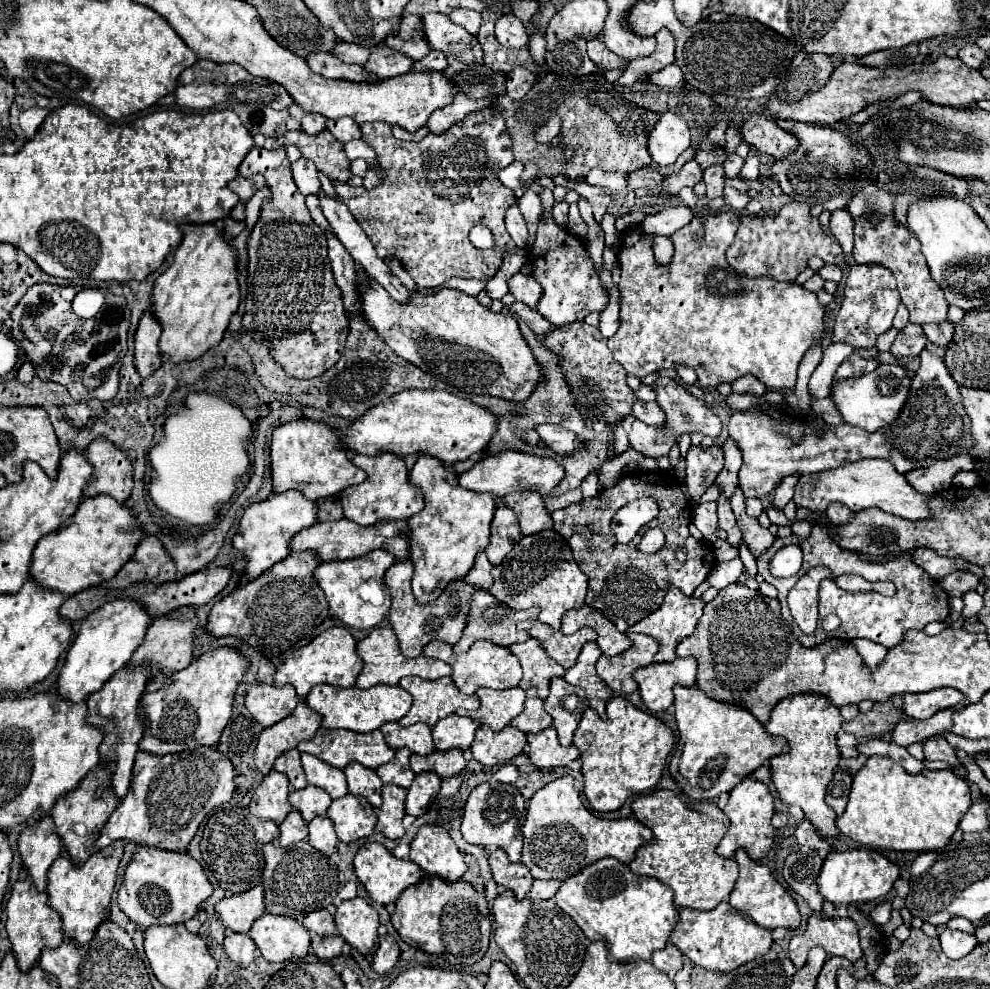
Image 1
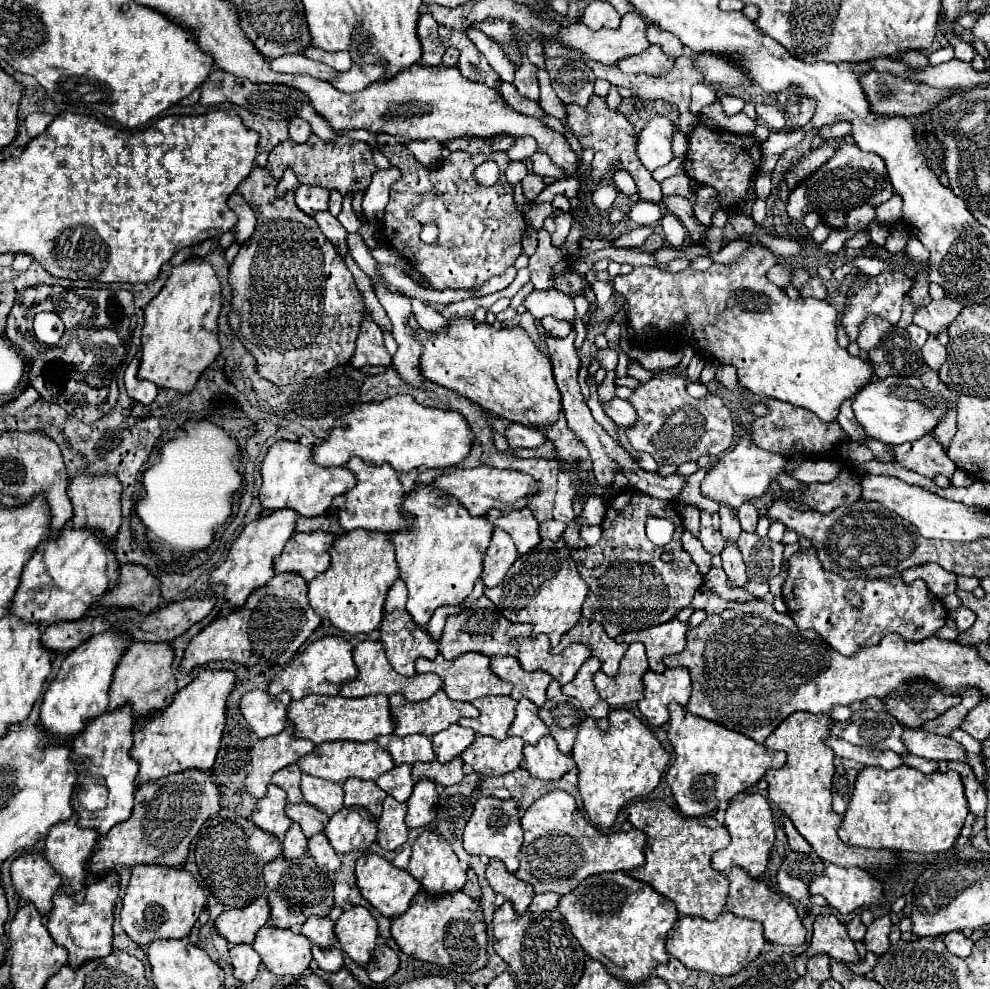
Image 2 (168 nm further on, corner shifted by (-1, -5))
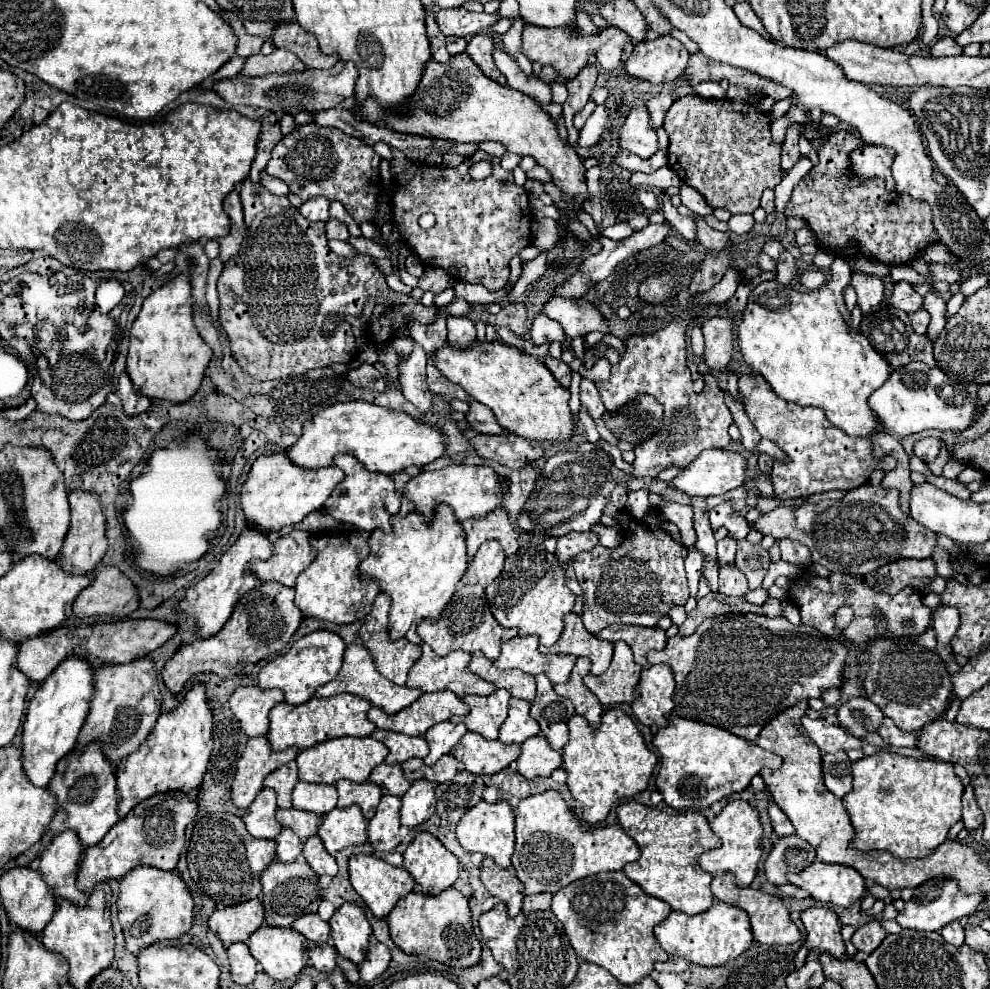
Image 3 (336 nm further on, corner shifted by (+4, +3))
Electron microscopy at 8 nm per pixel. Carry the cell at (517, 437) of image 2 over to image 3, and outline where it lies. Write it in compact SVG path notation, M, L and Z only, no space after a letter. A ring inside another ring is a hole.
M468 398L470 412L466 414L466 422L472 426L472 430L480 434L506 434L506 428L498 426L494 414L486 410L486 406L474 402L474 398Z

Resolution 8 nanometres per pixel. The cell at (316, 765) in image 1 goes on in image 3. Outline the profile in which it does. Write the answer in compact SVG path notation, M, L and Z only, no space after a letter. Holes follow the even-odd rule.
M298 782L292 792L292 800L294 800L294 808L298 810L308 810L314 814L328 814L330 810L336 808L338 792L334 786L328 786L328 784Z

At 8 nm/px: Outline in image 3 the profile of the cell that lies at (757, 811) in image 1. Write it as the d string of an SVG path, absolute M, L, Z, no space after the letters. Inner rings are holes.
M730 800L724 810L712 822L712 832L722 840L722 846L710 852L704 852L698 862L704 872L716 876L722 872L732 872L736 876L736 884L746 888L752 884L758 868L758 860L762 856L762 824L758 818L758 810L752 808L744 800Z

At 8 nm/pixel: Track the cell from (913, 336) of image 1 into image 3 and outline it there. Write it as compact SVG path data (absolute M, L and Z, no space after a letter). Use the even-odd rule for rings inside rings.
M922 308L922 310L918 310L918 312L908 314L908 318L910 318L912 328L914 328L918 334L926 334L928 324L930 324L930 314L928 314L924 308Z

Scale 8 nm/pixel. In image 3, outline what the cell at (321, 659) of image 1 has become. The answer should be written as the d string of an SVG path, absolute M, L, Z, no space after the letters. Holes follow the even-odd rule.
M316 630L292 644L292 648L286 654L280 654L276 660L268 662L260 674L258 674L258 686L262 690L266 688L278 688L284 692L284 700L288 704L300 704L308 702L314 696L314 690L338 676L338 670L342 668L342 656L344 656L346 644L338 634L332 634L328 630Z

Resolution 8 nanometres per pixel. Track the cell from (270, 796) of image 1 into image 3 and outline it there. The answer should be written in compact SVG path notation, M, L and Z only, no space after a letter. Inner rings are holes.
M270 788L260 790L260 794L256 796L256 800L250 804L250 808L246 810L246 830L250 832L252 838L260 838L260 840L274 840L282 826L278 826L274 814L276 814L276 794Z

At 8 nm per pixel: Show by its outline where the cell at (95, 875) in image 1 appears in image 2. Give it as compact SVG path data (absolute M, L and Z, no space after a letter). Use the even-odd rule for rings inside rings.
M115 870L89 884L85 900L81 904L75 902L67 892L57 892L53 896L53 908L47 916L47 930L51 932L51 938L57 944L67 948L69 964L73 968L81 966L85 960L103 958L111 952L111 942L113 942L111 926L113 926L113 908L117 896L119 896L119 874Z

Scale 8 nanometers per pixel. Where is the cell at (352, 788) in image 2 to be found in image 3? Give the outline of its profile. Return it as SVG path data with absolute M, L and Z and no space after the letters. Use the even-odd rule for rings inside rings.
M338 780L336 790L338 790L338 806L348 808L348 806L356 804L356 806L360 806L366 820L370 820L374 816L374 810L382 798L382 790L378 786L374 786L374 782L370 782L370 780L364 784L356 784L350 780Z

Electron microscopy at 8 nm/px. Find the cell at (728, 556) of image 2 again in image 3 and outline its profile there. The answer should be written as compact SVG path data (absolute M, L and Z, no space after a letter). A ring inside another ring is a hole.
M736 566L720 568L720 594L724 596L744 596L748 592L746 576Z

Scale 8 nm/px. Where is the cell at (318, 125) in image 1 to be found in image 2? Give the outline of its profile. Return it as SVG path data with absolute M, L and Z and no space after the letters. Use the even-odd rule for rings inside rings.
M293 118L289 120L289 134L295 142L307 142L307 138L313 136L313 130L307 126L307 122L303 122L303 118Z

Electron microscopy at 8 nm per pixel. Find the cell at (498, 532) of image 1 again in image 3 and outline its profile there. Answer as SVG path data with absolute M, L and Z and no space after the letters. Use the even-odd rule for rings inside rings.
M488 540L484 542L474 560L468 564L468 570L462 578L462 584L480 584L480 586L488 586L490 582L494 582L494 578L498 578L498 574L504 568L504 550L496 540Z

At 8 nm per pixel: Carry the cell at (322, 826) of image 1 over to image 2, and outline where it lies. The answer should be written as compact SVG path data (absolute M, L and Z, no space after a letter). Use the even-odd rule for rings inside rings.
M323 832L309 838L309 854L315 858L317 866L323 870L339 870L339 866L341 866L337 852L333 850L333 846L329 844L329 840Z

